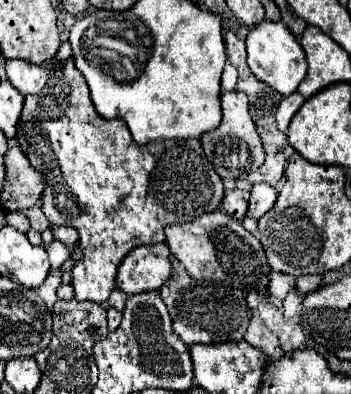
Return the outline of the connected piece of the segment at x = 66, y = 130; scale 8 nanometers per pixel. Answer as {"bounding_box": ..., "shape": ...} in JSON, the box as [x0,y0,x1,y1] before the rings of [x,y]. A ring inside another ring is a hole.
{"bounding_box":[17,58,223,302],"shape":[[[69,58],[67,62],[63,62],[63,70],[57,72],[53,76],[53,80],[47,82],[47,86],[43,88],[41,94],[35,96],[25,96],[25,106],[21,112],[21,120],[19,120],[19,128],[17,128],[17,142],[23,148],[25,156],[29,158],[31,166],[41,170],[41,176],[45,178],[45,192],[41,196],[43,200],[43,212],[49,218],[51,224],[63,224],[63,226],[73,226],[79,232],[79,242],[81,242],[81,250],[83,250],[83,258],[75,264],[75,268],[71,270],[71,286],[75,288],[75,298],[77,300],[91,300],[91,302],[105,302],[109,298],[109,294],[115,290],[115,276],[117,276],[117,268],[121,264],[121,260],[129,254],[129,250],[133,250],[135,246],[143,246],[143,244],[159,244],[165,242],[165,226],[167,224],[179,224],[179,222],[193,222],[197,216],[205,214],[205,212],[215,212],[217,208],[221,208],[221,200],[223,200],[223,182],[219,178],[219,174],[213,170],[213,164],[209,164],[201,142],[199,140],[157,140],[151,142],[147,146],[137,146],[135,140],[131,138],[131,132],[127,128],[125,122],[121,120],[105,120],[101,116],[97,116],[97,110],[93,108],[91,96],[89,96],[89,88],[85,78],[81,76],[81,72],[75,68],[73,58]]]}

